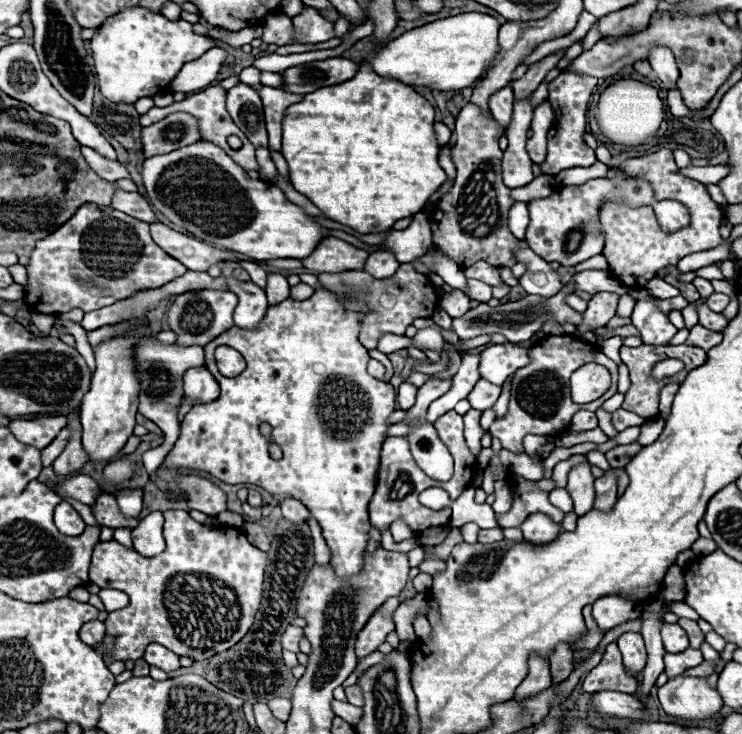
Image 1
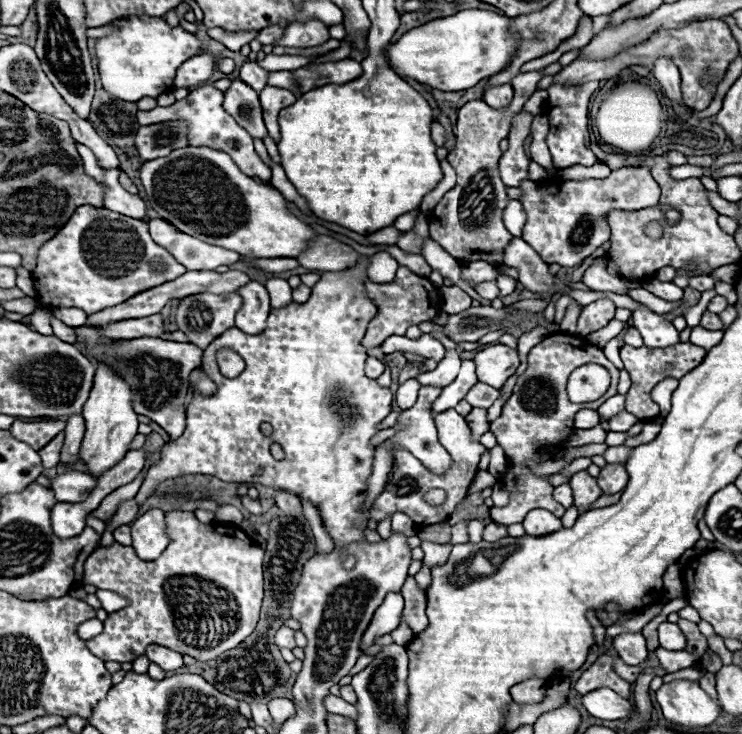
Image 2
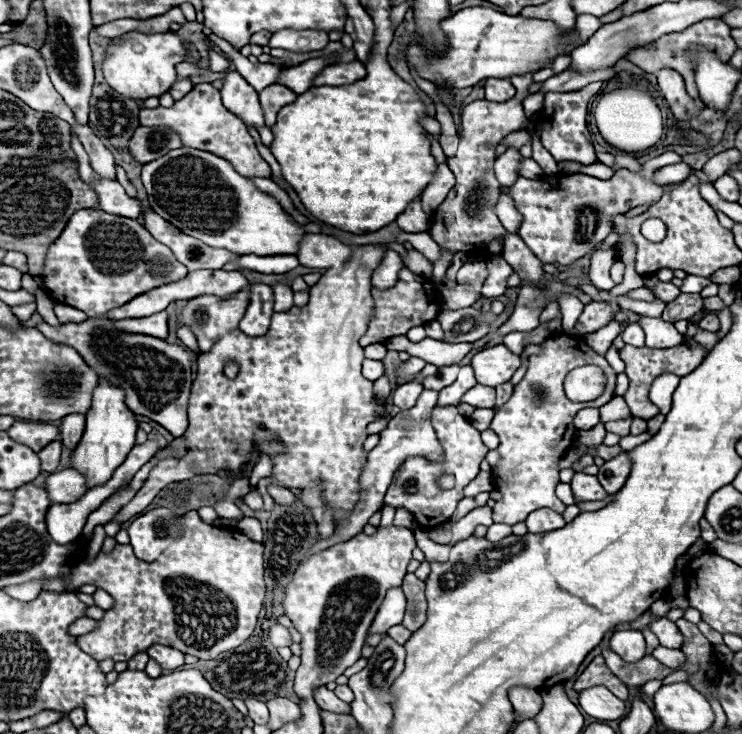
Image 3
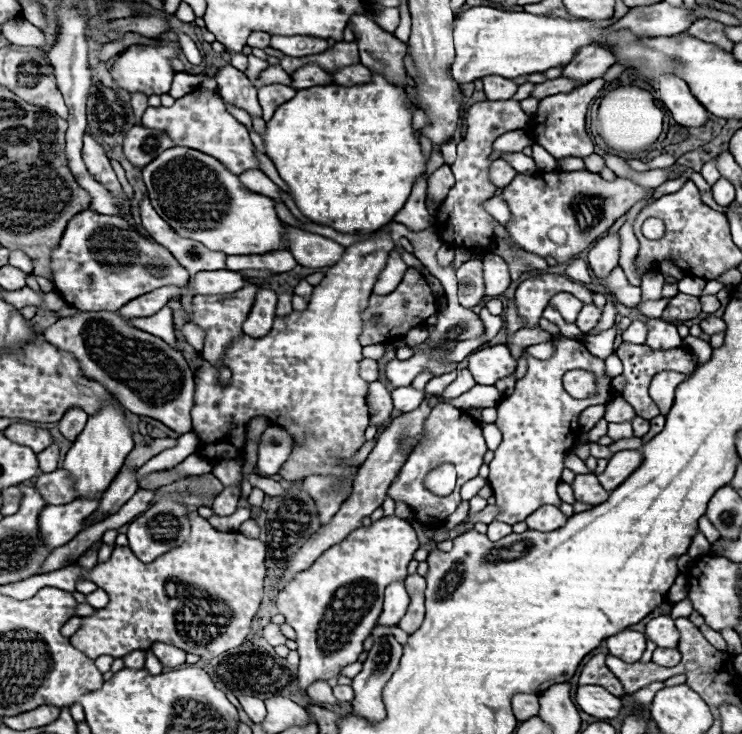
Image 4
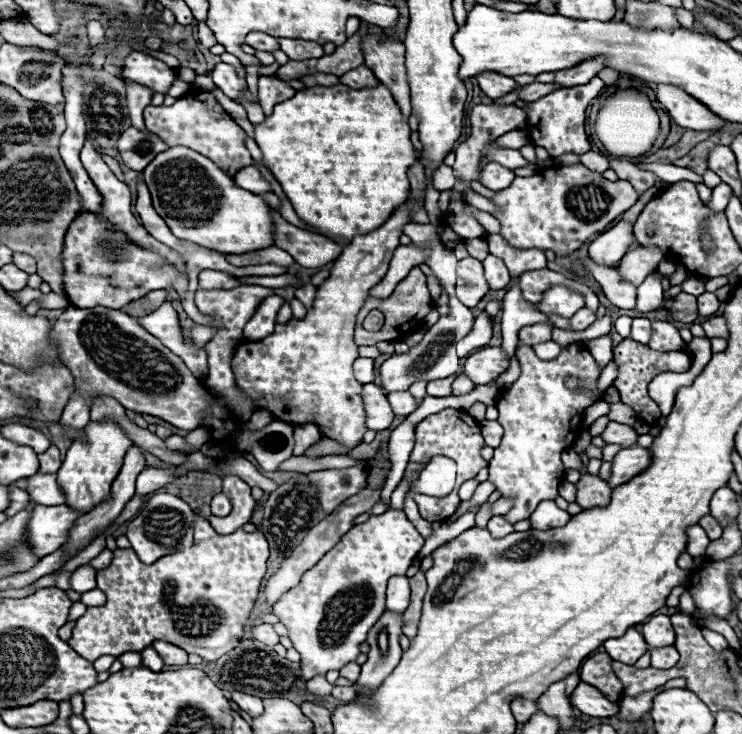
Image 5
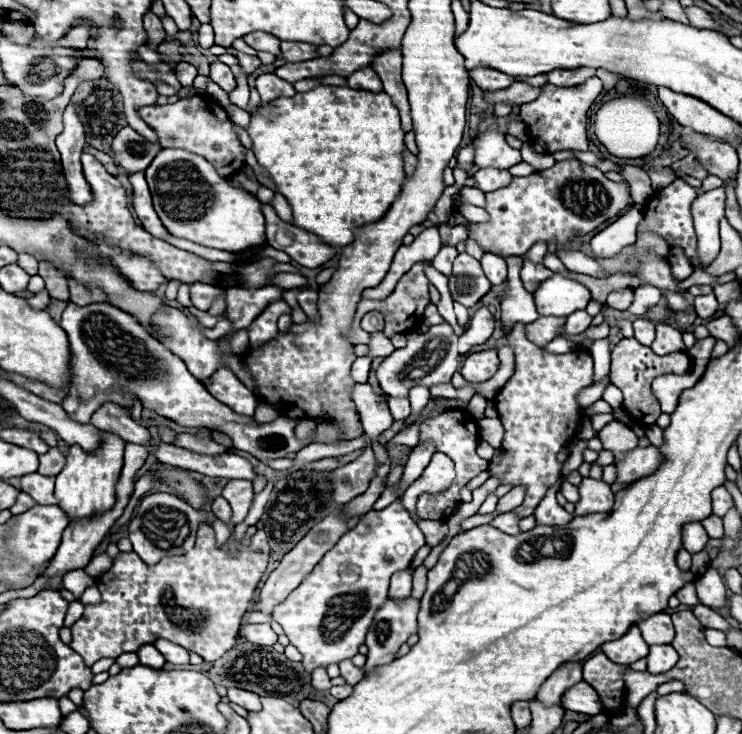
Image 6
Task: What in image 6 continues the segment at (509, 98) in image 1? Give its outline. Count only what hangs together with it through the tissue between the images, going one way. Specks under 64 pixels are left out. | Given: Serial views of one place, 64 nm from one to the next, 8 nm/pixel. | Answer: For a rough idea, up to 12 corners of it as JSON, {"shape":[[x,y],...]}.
{"shape":[[472,68],[476,86],[490,92],[514,82],[508,74],[492,68]]}

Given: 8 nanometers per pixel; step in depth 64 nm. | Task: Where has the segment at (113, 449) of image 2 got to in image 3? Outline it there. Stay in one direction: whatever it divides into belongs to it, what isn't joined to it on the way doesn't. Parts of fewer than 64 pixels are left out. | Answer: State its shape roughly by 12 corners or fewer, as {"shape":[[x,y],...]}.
{"shape":[[100,378],[70,468],[88,490],[112,478],[138,424]]}

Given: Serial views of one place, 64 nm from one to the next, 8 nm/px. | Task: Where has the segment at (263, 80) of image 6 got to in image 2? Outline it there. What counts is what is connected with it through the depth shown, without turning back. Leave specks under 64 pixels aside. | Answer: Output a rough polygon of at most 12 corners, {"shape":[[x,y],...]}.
{"shape":[[276,86],[260,92],[268,134],[278,142],[278,112],[298,98]]}

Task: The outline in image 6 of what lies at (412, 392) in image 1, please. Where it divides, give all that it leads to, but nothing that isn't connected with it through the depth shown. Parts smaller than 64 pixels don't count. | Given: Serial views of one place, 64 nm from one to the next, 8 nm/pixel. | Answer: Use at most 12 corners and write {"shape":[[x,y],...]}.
{"shape":[[388,398],[394,420],[404,420],[410,414],[406,398]]}

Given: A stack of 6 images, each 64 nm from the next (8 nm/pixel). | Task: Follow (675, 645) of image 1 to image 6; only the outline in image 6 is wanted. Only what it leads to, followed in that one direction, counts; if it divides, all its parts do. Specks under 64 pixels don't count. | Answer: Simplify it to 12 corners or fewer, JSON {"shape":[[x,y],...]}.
{"shape":[[650,614],[636,622],[642,638],[670,644],[674,626],[670,614]]}

